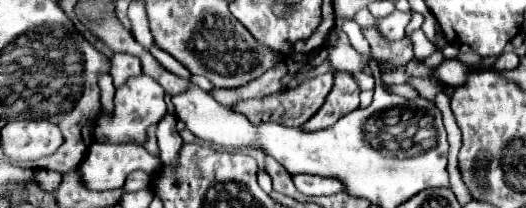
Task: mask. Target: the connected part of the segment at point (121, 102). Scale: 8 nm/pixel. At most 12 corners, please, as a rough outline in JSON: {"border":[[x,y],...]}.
{"border":[[147,74],[115,92],[99,112],[99,142],[143,144],[167,112],[165,90]]}

